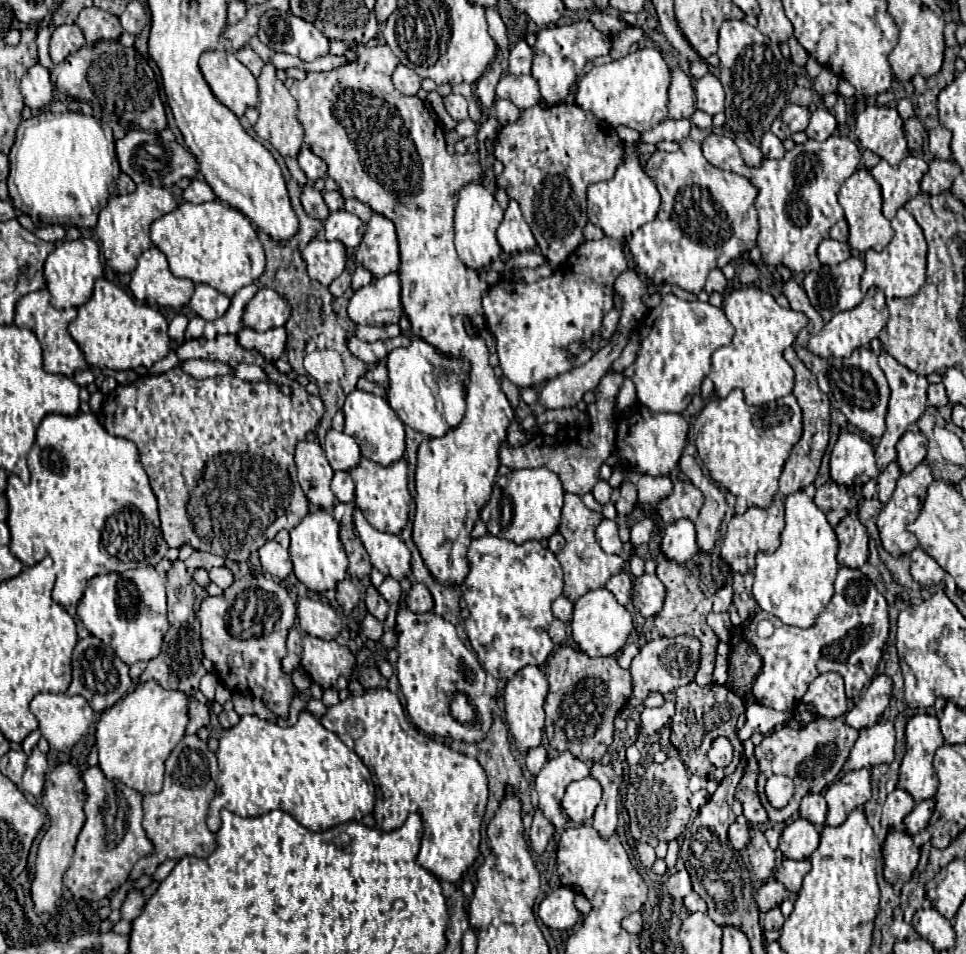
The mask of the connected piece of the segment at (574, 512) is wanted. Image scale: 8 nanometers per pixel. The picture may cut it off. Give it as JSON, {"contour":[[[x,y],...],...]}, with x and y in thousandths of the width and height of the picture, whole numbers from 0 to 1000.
{"contour":[[[586,518],[584,522],[584,532],[582,532],[582,547],[580,547],[580,560],[584,562],[586,570],[582,579],[576,583],[582,597],[584,597],[584,623],[592,631],[596,631],[600,625],[605,625],[611,618],[623,616],[627,608],[640,600],[646,597],[646,587],[642,583],[631,583],[627,581],[621,570],[615,564],[615,556],[623,547],[623,539],[615,537],[605,530],[602,522],[596,518]]]}

